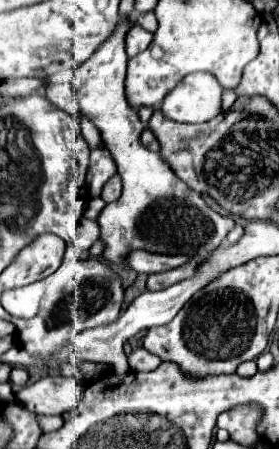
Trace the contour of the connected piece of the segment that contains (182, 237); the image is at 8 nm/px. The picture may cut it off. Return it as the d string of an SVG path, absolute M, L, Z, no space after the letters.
M123 19L113 29L113 33L101 43L101 47L85 63L81 63L75 69L75 75L73 75L73 91L75 91L75 99L79 103L79 109L99 129L101 139L103 139L105 147L109 149L109 153L111 153L111 157L117 165L117 173L123 179L121 197L113 203L107 203L103 207L103 211L99 213L99 217L97 217L97 223L99 223L99 229L101 229L99 239L103 241L103 257L109 263L125 265L125 255L129 251L135 251L135 249L145 249L145 251L151 251L151 253L165 253L165 255L171 255L171 253L177 253L177 251L205 255L205 253L211 253L213 249L217 249L223 243L227 231L235 225L235 221L231 217L223 217L223 215L215 213L203 201L203 197L197 191L189 189L173 173L171 165L159 153L147 151L141 145L141 133L143 133L145 125L139 121L137 111L129 109L129 105L125 101L125 93L123 93L125 91L125 71L127 71L125 35L133 27L133 23L135 23L135 19Z

